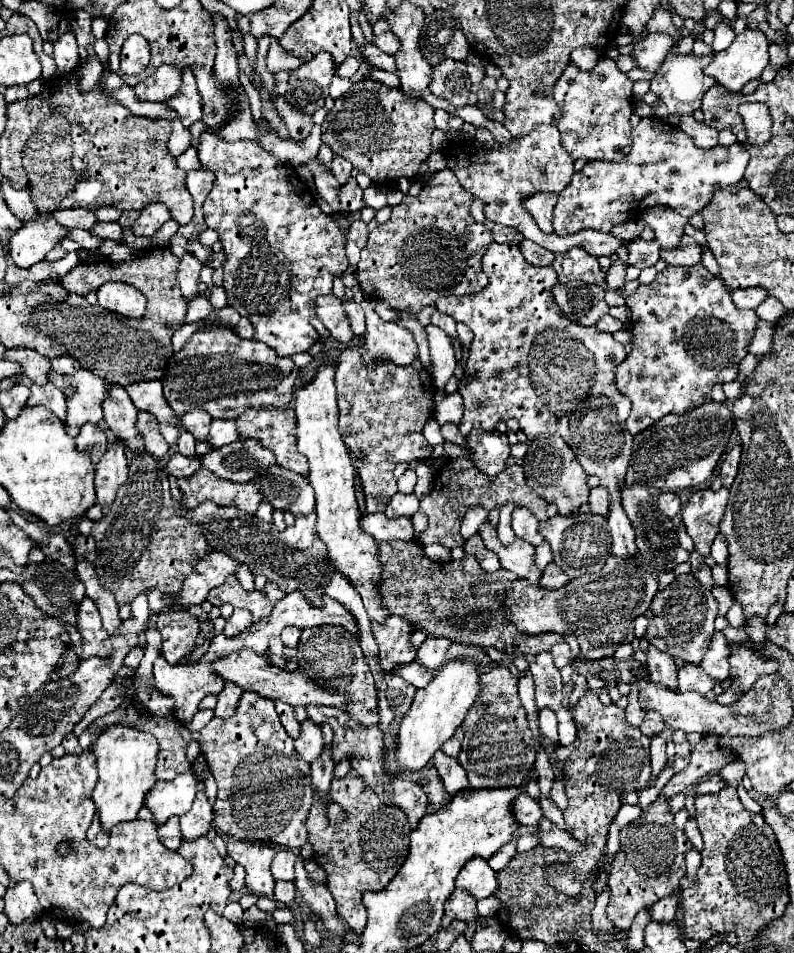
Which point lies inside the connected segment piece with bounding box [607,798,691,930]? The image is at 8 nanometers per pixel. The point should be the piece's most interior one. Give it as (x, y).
(651, 860)

